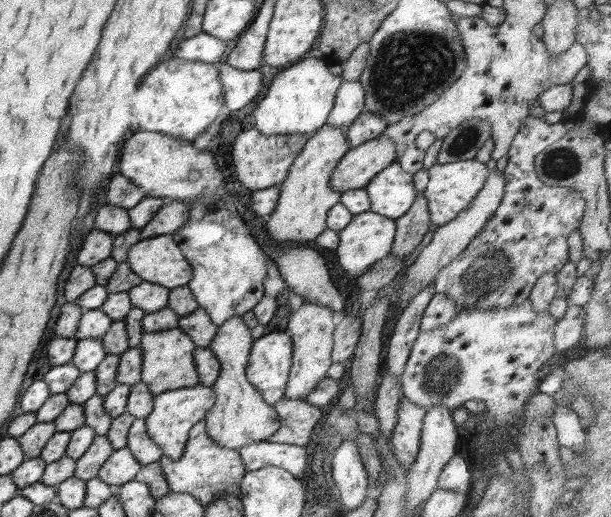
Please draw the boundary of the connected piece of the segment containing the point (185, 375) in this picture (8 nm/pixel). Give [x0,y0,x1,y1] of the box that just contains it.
[138,327,199,395]

